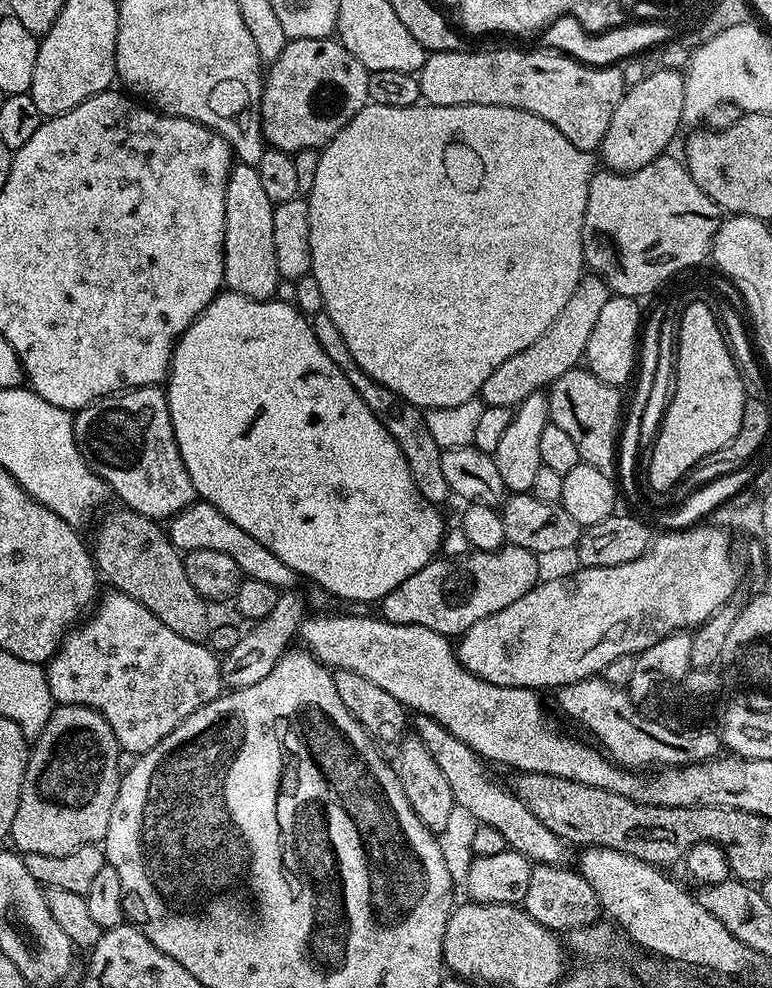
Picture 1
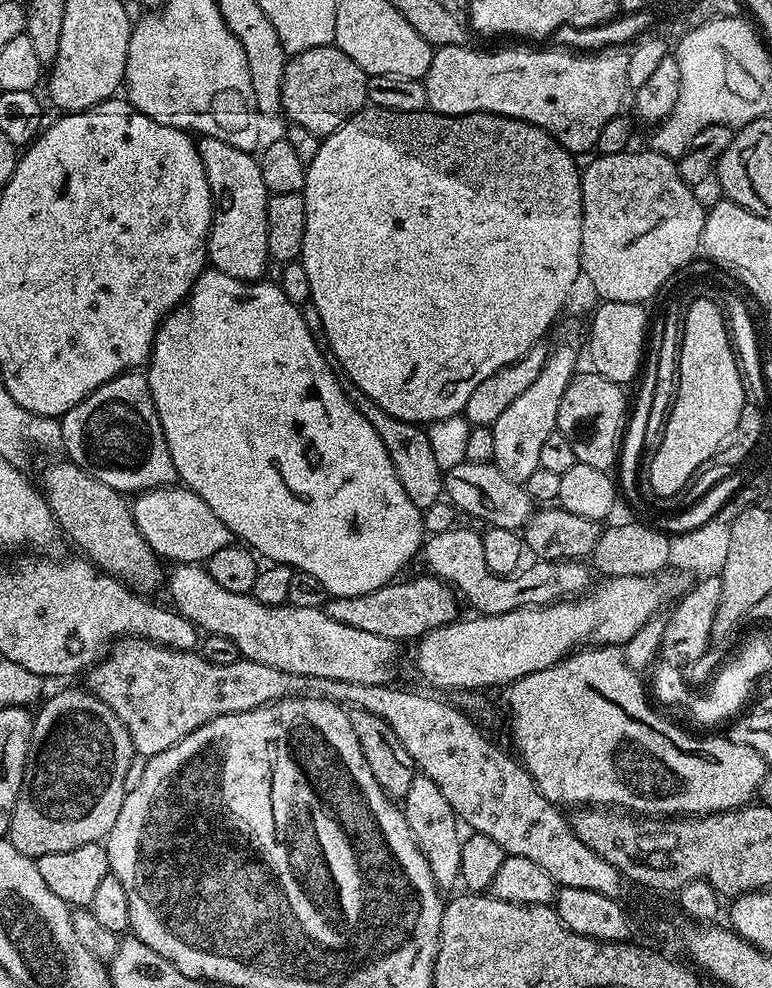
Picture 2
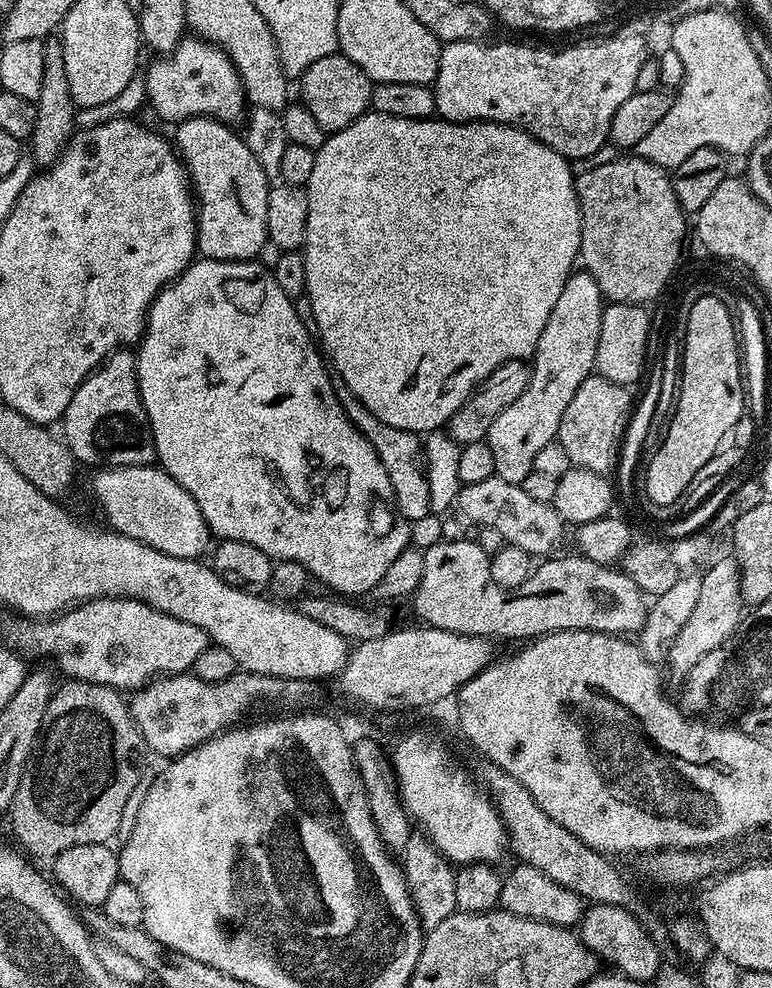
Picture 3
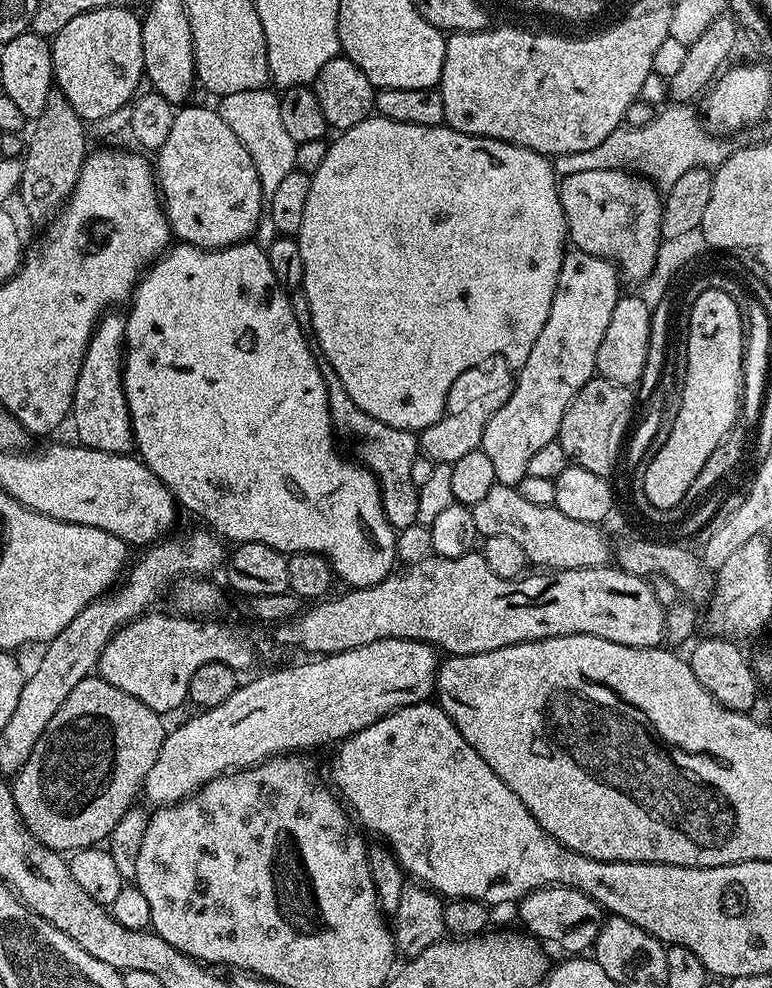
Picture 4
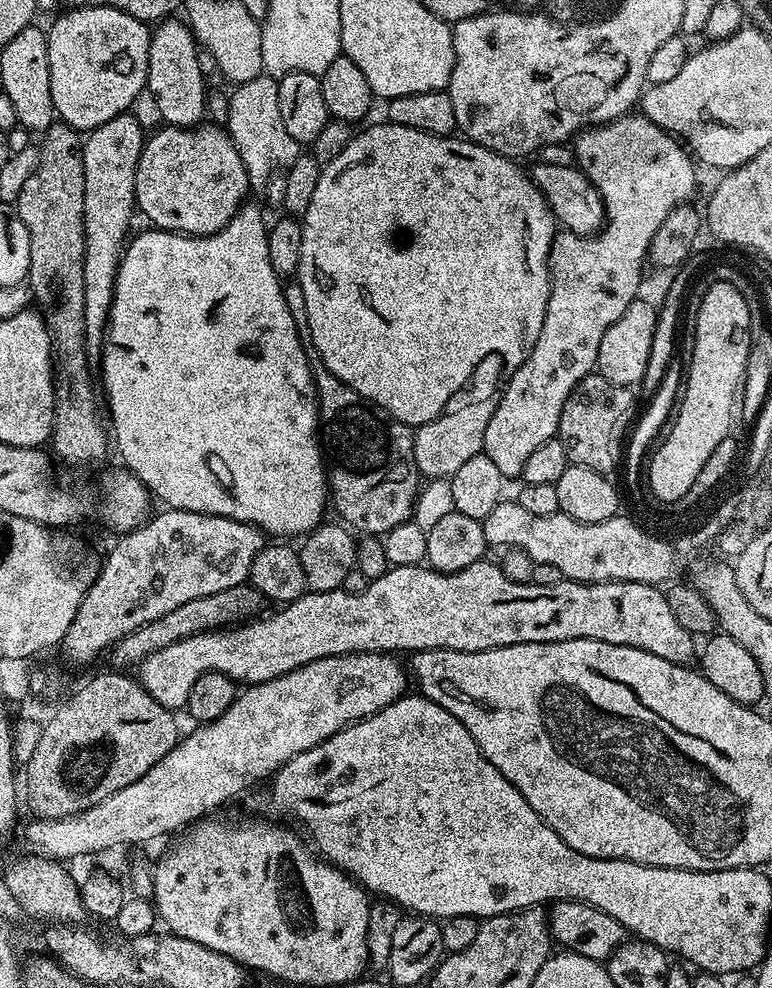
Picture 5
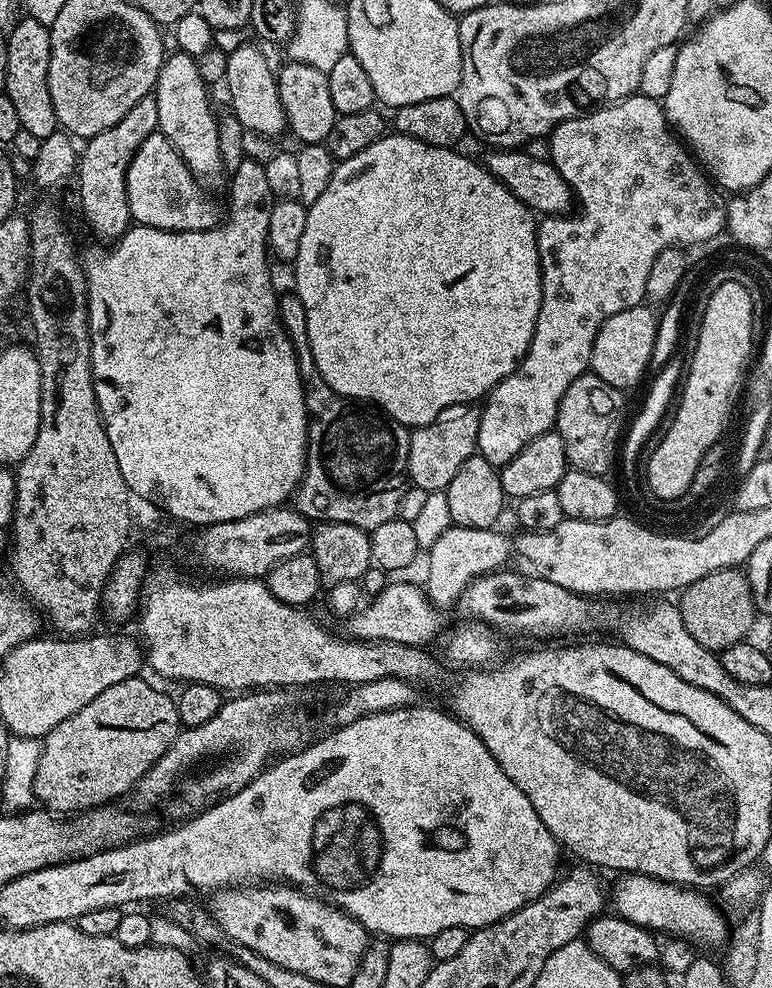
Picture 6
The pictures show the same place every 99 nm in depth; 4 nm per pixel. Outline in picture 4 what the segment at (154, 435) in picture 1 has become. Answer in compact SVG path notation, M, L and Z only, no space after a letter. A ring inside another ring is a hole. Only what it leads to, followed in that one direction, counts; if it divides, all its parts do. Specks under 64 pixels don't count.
M116 310L101 316L86 346L86 358L82 358L82 370L72 399L70 424L76 427L75 439L85 448L128 454L133 451L132 419L128 399L124 393L124 325L125 317Z

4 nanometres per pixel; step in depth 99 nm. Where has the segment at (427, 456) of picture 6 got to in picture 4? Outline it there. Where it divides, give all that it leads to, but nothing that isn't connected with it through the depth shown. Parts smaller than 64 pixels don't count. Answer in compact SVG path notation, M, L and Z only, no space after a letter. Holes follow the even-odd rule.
M491 356L478 362L478 366L470 366L466 374L458 374L454 386L450 386L444 416L419 433L419 451L423 455L425 452L432 459L433 465L452 465L465 454L477 451L482 442L482 434L486 434L486 422L490 422L490 418L502 410L515 385L514 369L505 356Z

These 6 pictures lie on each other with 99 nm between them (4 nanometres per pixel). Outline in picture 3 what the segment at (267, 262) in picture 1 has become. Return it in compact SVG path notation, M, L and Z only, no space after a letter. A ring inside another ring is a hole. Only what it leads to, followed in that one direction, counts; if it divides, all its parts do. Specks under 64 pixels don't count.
M195 116L175 125L174 147L188 169L190 187L196 210L196 246L201 257L209 260L256 260L264 243L266 230L266 198L270 176L264 172L258 158L251 153L245 137L235 127L209 116Z

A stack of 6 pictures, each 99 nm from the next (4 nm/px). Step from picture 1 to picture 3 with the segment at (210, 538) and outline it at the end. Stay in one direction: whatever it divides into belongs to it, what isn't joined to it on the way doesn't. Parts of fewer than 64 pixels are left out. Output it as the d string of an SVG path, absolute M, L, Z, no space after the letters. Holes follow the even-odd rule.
M147 464L146 466L126 466L125 468L101 468L95 473L96 477L92 480L92 496L96 499L96 504L100 507L100 512L104 515L104 520L109 529L113 532L119 532L126 538L134 538L138 542L142 542L146 546L150 546L154 550L158 550L162 554L170 554L170 558L186 558L187 560L195 560L203 557L204 547L210 541L210 533L208 531L208 523L206 518L202 518L202 510L198 510L198 502L194 502L194 498L182 486L178 486L178 482L174 482L174 478L170 478L170 474L166 474L163 468Z

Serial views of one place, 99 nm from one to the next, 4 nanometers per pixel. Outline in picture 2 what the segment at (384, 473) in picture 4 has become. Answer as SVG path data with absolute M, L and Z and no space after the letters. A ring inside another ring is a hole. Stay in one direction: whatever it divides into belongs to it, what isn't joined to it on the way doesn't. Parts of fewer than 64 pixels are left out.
M349 383L346 391L350 402L354 402L357 410L366 418L366 422L370 422L374 430L378 430L378 438L382 438L382 446L386 446L386 454L390 454L390 462L394 462L394 470L398 474L398 480L402 482L402 490L410 494L414 506L425 510L440 502L444 496L445 471L438 466L438 461L434 458L427 431L419 424L411 424L386 414L386 410L382 410L382 406L378 406L370 397L362 394L358 386Z

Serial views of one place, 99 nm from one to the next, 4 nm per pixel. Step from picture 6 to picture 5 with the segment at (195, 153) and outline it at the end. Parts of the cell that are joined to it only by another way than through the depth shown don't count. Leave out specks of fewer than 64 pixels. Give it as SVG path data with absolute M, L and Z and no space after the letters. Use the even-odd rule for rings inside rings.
M165 18L150 32L147 95L152 95L165 125L190 128L199 125L204 116L204 72L196 57L198 45L191 28L180 18Z

